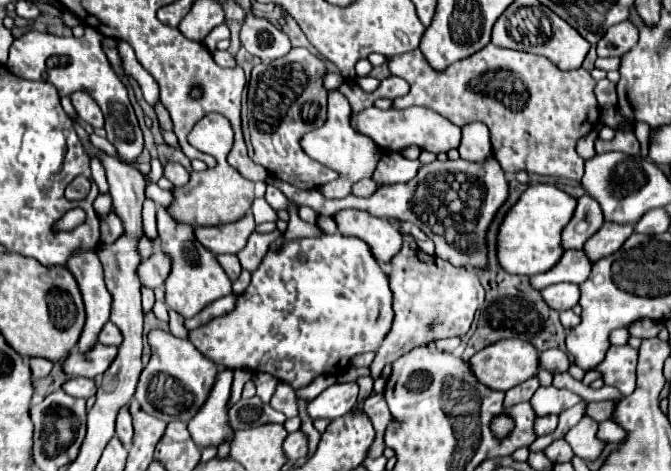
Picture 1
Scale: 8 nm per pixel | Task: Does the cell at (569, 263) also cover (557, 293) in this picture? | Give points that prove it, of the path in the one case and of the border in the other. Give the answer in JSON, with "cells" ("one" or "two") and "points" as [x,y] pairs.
{"cells":"two","points":[[540,291],[541,289],[551,286],[552,284],[570,283],[579,285]]}

